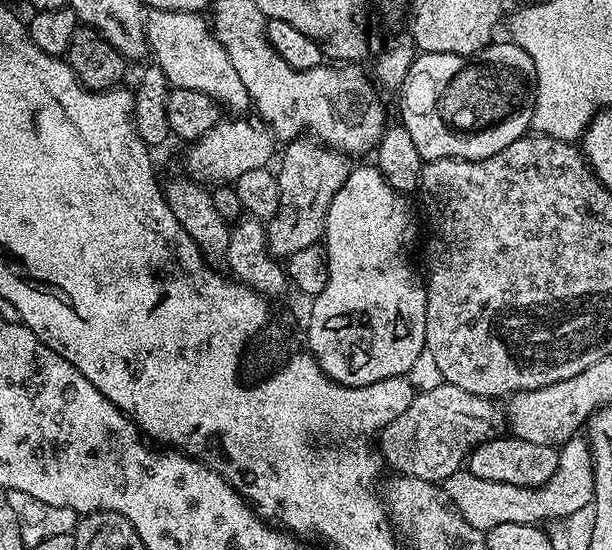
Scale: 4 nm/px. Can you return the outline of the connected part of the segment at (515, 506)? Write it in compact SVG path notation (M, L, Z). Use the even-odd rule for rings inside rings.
M576 436L564 442L553 476L544 486L518 486L497 480L481 480L466 468L459 469L442 483L448 502L473 528L481 531L497 528L497 524L547 524L550 518L566 520L585 505L595 501L595 464L588 439Z

